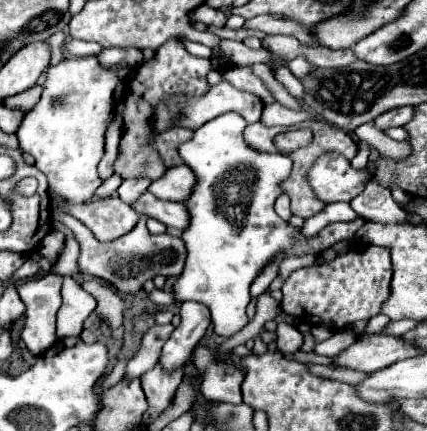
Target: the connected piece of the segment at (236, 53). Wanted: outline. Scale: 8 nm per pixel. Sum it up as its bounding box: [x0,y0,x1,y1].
[219,39,269,65]

